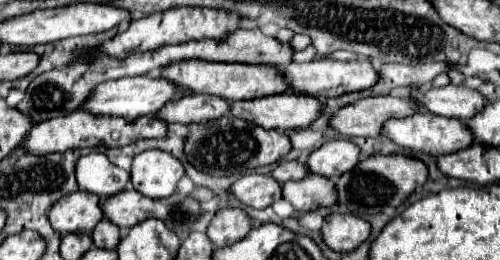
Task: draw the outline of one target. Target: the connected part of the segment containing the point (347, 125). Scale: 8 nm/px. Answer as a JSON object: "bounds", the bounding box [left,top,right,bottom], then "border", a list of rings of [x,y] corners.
{"bounds":[328,96,416,136],"border":[[[370,96],[346,104],[334,112],[328,126],[342,136],[378,136],[382,124],[390,118],[412,116],[416,106],[410,98],[398,96]]]}

